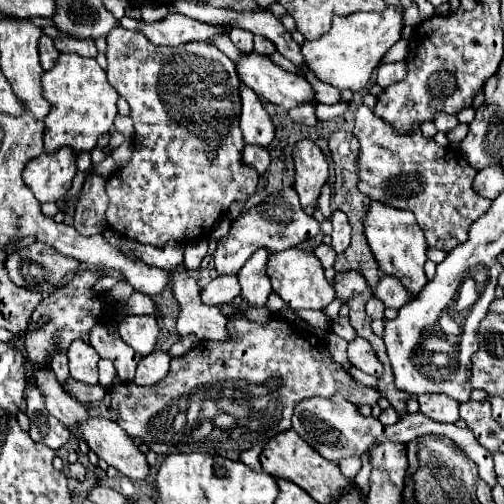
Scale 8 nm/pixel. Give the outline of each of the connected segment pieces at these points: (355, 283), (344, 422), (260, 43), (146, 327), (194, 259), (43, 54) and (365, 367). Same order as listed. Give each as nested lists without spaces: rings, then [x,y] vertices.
[[[357,271],[355,273],[337,273],[335,275],[335,291],[337,291],[337,297],[343,303],[347,303],[347,299],[351,297],[353,291],[363,293],[365,289],[367,289],[367,283]]]
[[[333,395],[329,399],[321,399],[321,397],[313,397],[313,399],[305,399],[295,407],[295,415],[293,415],[293,429],[299,433],[299,437],[303,437],[315,451],[319,451],[325,459],[339,463],[345,457],[351,455],[363,455],[371,443],[385,443],[385,441],[393,441],[393,443],[409,443],[415,437],[427,435],[427,433],[435,433],[435,435],[445,435],[449,439],[453,439],[463,451],[465,455],[475,461],[477,469],[479,469],[479,477],[493,489],[497,479],[495,479],[495,471],[493,471],[493,455],[483,449],[483,445],[479,445],[477,437],[473,437],[471,429],[459,429],[451,423],[435,423],[429,417],[425,417],[423,413],[407,413],[403,415],[395,425],[385,427],[379,423],[379,419],[375,419],[373,415],[365,417],[359,413],[359,407],[351,405],[347,399]]]
[[[259,35],[253,37],[253,47],[255,47],[257,53],[263,53],[263,55],[273,55],[275,53],[275,45],[269,39],[259,37]]]
[[[127,315],[117,327],[121,339],[139,355],[149,355],[155,349],[159,327],[151,315]]]
[[[207,239],[187,243],[187,247],[185,247],[185,265],[187,265],[187,269],[197,269],[201,259],[207,255],[207,251],[209,251],[209,241]]]
[[[43,35],[43,37],[39,39],[39,57],[41,57],[41,65],[43,65],[45,71],[49,71],[49,69],[55,65],[57,57],[59,57],[59,51],[55,49],[53,39],[47,37],[47,35]]]
[[[355,337],[353,341],[349,341],[349,361],[353,367],[357,367],[369,375],[375,375],[375,377],[383,375],[381,361],[373,353],[369,341],[363,337]]]

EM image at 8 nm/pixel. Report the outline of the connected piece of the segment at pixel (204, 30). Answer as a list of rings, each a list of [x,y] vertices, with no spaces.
[[[169,13],[165,19],[155,21],[155,23],[145,23],[143,19],[137,21],[131,17],[123,17],[119,25],[125,29],[143,33],[155,45],[171,45],[171,47],[177,47],[189,41],[211,41],[211,37],[215,37],[217,33],[229,33],[229,29],[201,23],[181,13]]]

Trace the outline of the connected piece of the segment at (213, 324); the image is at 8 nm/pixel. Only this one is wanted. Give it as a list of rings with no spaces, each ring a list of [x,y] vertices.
[[[179,265],[175,273],[167,273],[167,275],[173,295],[181,305],[181,313],[175,325],[177,335],[181,337],[197,335],[199,339],[225,341],[229,337],[225,329],[225,317],[217,307],[207,307],[201,303],[199,285],[187,273],[185,265]]]

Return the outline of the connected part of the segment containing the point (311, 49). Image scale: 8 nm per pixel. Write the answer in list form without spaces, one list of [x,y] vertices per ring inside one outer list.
[[[391,5],[383,13],[353,13],[347,17],[335,17],[329,33],[325,33],[321,39],[303,43],[305,63],[319,79],[339,89],[361,91],[367,87],[373,69],[381,63],[385,53],[401,39],[403,27],[403,13]]]

